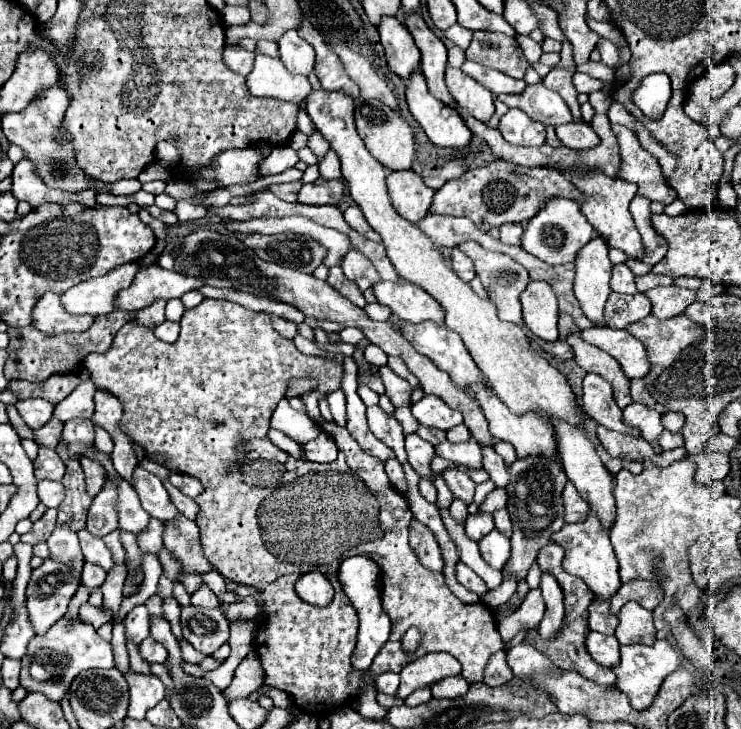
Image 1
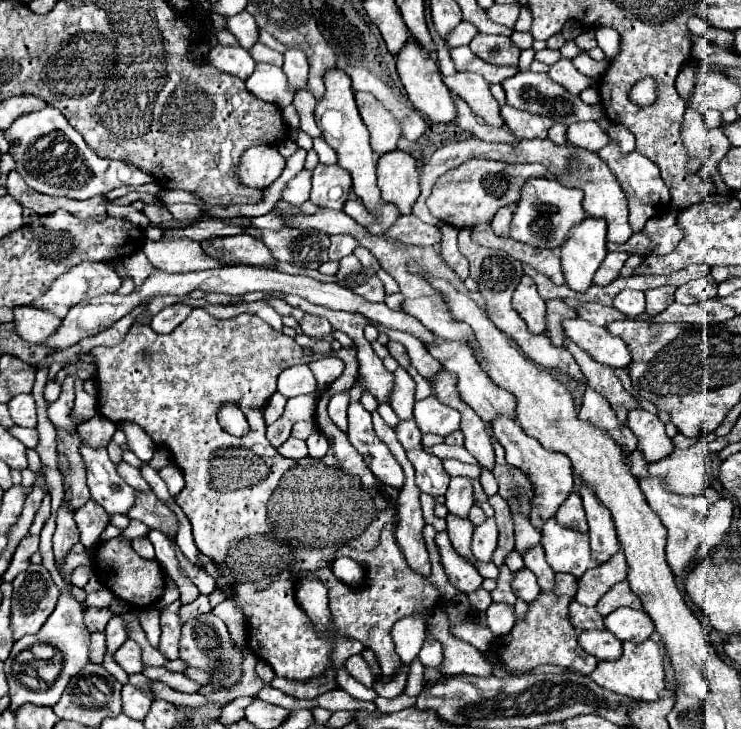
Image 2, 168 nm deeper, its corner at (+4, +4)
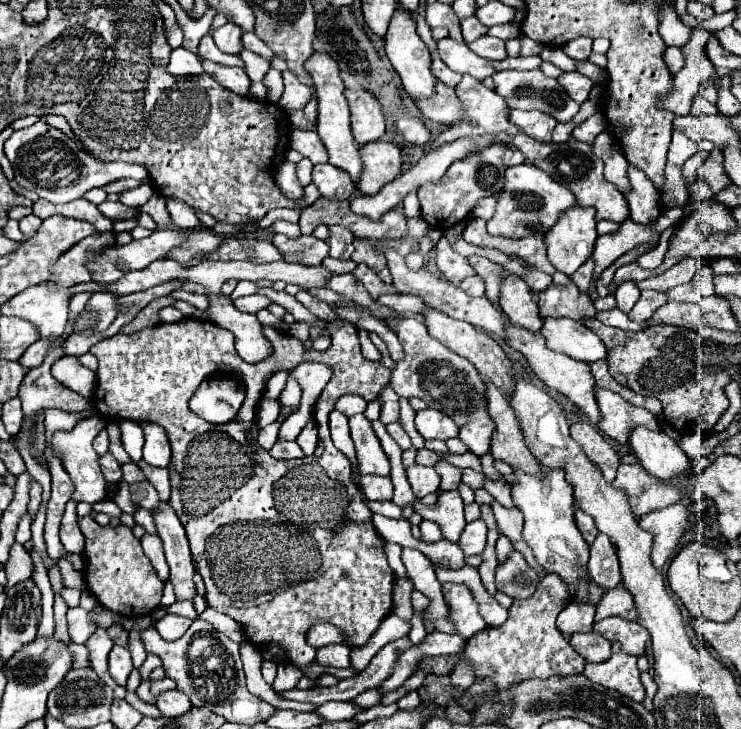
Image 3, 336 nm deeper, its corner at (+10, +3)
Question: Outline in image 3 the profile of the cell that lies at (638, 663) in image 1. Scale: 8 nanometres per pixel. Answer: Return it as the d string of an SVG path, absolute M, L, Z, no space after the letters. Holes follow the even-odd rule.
M617 642L611 648L611 658L599 664L585 664L583 676L595 684L617 690L635 702L643 702L645 698L645 688L639 680L637 658L621 652L621 646Z

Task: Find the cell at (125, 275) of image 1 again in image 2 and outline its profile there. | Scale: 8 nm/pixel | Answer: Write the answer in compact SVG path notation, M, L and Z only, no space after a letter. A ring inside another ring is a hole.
M81 263L55 279L49 291L35 299L31 305L51 311L59 317L65 317L67 311L81 303L83 299L91 299L93 295L113 293L121 287L119 275L107 263Z

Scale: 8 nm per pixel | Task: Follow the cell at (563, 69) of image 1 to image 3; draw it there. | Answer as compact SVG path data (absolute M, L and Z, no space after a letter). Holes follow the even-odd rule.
M563 72L563 74L557 78L557 82L559 82L559 84L567 90L567 94L569 94L573 100L577 100L579 104L587 100L589 90L595 86L593 80L589 80L587 76L581 76L579 72Z

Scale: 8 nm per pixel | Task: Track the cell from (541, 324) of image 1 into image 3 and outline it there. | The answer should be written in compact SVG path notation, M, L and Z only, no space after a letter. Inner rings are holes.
M509 274L503 282L501 282L501 290L499 290L499 304L503 314L515 324L515 326L523 326L531 332L539 332L541 330L541 316L537 310L537 300L531 294L527 282L521 276Z

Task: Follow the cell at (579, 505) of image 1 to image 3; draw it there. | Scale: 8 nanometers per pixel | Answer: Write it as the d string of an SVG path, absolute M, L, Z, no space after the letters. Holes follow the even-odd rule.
M575 510L575 522L577 522L577 528L579 528L579 532L583 534L583 538L587 540L587 544L593 544L593 540L595 540L595 536L599 534L597 532L597 526L595 526L595 522L583 512L583 510Z

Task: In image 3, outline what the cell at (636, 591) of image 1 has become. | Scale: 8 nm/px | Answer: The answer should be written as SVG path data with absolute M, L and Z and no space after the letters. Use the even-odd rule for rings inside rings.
M617 586L617 588L613 588L613 590L607 590L607 592L603 594L603 598L599 600L595 620L599 622L599 620L609 618L609 616L627 618L627 616L631 614L631 610L635 610L633 596L631 596L623 586Z

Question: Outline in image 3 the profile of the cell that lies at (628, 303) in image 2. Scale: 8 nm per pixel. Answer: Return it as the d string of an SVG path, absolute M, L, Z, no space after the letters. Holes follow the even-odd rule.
M631 280L623 282L623 284L617 288L617 292L615 292L617 308L619 308L621 312L625 312L625 314L627 314L627 312L635 306L635 302L639 300L639 294L641 294L641 290L637 288L637 284L635 284L635 282L631 282Z

